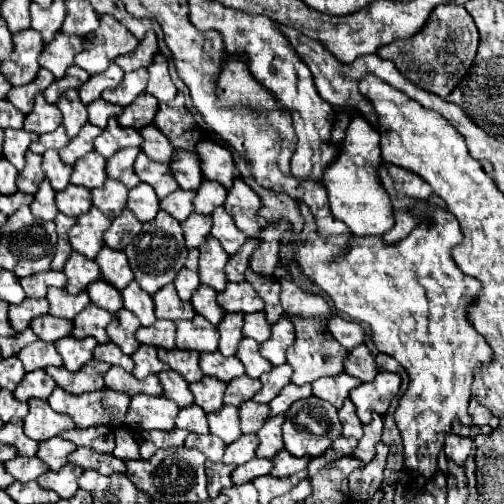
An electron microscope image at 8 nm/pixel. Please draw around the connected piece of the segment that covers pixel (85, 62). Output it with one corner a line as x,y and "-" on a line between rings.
101,15
99,27
83,39
83,51
75,57
75,65
91,75
103,73
115,57
127,55
137,47
137,43
139,41
125,25
115,21
111,15

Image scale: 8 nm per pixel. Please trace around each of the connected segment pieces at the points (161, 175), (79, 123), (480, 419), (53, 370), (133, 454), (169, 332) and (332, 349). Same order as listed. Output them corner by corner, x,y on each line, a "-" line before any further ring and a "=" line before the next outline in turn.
143,151
137,155
137,159
133,163
133,171
137,173
137,177
143,183
147,183
147,185
151,185
155,189
159,199
167,197
171,191
177,189
177,183
173,179
173,175
169,173
169,167
163,165
163,163
151,161
=
77,89
67,91
67,95
63,95
63,99
59,99
57,107
63,115
63,127
65,127
67,135
75,137
79,133
79,129
87,123
87,107
81,103
=
473,399
469,402
468,412
472,417
474,425
489,425
493,430
499,427
500,420
491,415
490,411
479,405
477,401
473,401
=
91,359
89,363
85,363
79,371
71,373
65,367
47,367
45,371
57,381
59,387
63,387
67,393
73,395
81,395
81,393
89,393
89,391
99,391
105,387
103,383
103,375
107,373
109,365
103,361
95,361
=
119,427
119,431
115,431
115,439
117,439
117,447
113,451
115,457
119,457
119,459
139,459
139,445
137,445
133,433
127,427
=
157,319
153,325
141,327
135,337
139,343
147,343
147,345
171,351
175,349
175,323
=
289,317
297,331
295,343
287,349
287,363
293,367
293,383
295,385
305,385
313,383
319,377
331,377
339,375
343,371
343,361
347,357
347,349
343,349
331,333
327,333
325,325
321,319
301,319
301,317

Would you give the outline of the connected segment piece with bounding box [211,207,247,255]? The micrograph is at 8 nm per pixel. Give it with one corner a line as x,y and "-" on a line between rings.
217,207
213,213
213,229
211,235
215,239
219,239
219,243
223,245
223,249
233,255
235,251
239,251
239,247
247,241
247,235
243,235
243,231
239,231
233,223
233,219
229,217
229,213
223,207

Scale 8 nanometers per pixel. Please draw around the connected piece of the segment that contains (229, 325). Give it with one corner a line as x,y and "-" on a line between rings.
227,313
223,321
217,325
219,331
219,351
223,355
235,355
239,341
243,339
243,313

